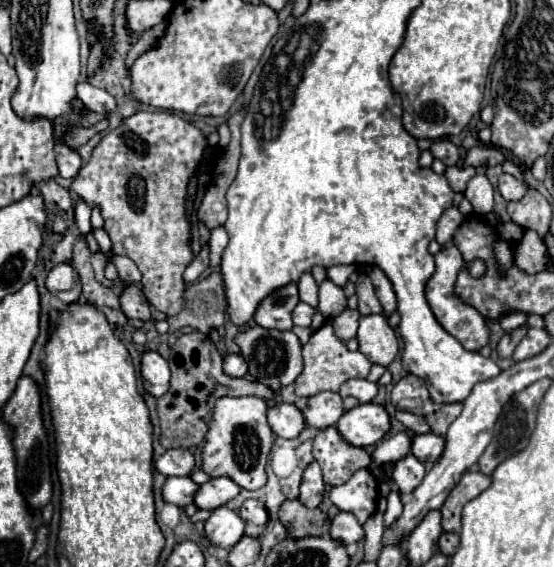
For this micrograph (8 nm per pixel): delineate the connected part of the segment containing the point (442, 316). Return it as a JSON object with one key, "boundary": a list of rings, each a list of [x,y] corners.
{"boundary":[[[456,245],[452,247],[444,247],[438,255],[436,255],[436,273],[430,277],[428,281],[428,305],[432,309],[432,313],[436,315],[438,323],[452,335],[456,337],[464,349],[468,351],[480,351],[484,345],[490,343],[490,329],[488,329],[488,321],[484,319],[484,315],[480,315],[476,309],[472,309],[472,305],[460,301],[460,297],[456,297],[454,285],[456,285],[456,277],[462,269],[462,253]]]}

